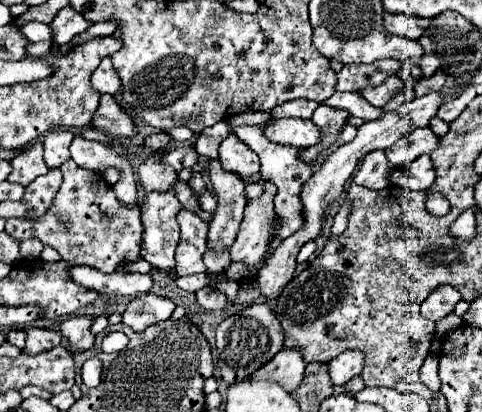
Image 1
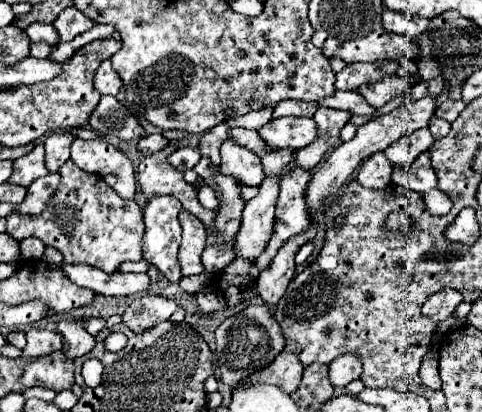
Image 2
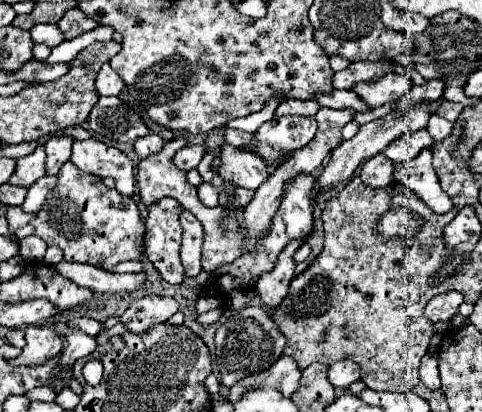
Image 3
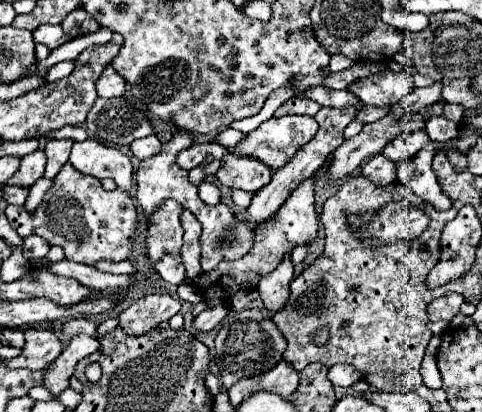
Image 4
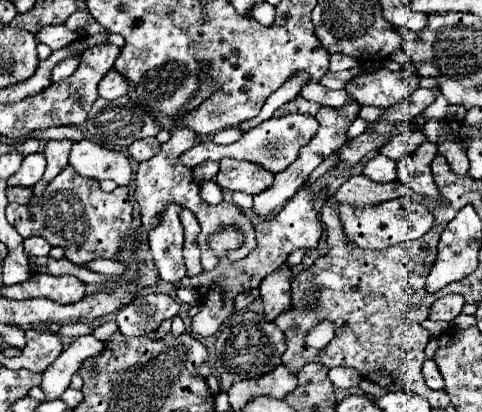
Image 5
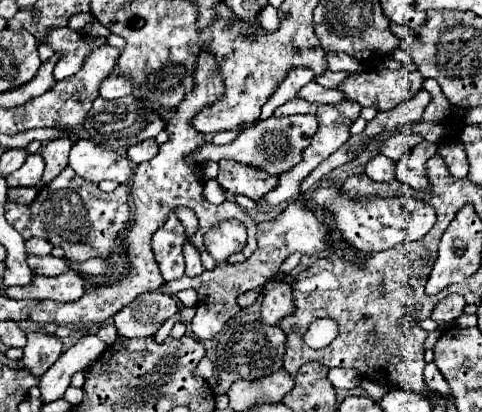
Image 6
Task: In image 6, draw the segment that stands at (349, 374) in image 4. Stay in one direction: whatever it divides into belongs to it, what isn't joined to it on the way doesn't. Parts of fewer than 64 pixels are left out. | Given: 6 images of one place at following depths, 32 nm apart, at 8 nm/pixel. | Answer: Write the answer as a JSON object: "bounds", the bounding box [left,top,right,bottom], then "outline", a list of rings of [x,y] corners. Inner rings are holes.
{"bounds":[328,368,362,388],"outline":[[[330,368],[328,378],[334,388],[356,388],[362,382],[360,374],[354,368]]]}

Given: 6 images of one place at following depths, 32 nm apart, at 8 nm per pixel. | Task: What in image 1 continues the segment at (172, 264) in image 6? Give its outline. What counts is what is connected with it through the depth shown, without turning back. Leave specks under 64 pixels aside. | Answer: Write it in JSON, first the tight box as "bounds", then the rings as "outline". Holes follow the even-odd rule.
{"bounds":[142,192,182,268],"outline":[[[148,192],[142,210],[142,258],[156,268],[174,268],[174,250],[180,240],[176,214],[182,208],[174,192]]]}

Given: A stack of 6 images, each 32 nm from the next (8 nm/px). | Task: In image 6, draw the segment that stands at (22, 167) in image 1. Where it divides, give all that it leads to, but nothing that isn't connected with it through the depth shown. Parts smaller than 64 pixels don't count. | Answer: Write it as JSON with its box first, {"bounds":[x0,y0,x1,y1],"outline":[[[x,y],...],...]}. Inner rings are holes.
{"bounds":[6,154,44,186],"outline":[[[30,154],[26,158],[26,162],[22,164],[22,168],[18,172],[12,172],[6,178],[6,184],[12,186],[34,186],[40,182],[44,172],[44,158],[40,154]]]}

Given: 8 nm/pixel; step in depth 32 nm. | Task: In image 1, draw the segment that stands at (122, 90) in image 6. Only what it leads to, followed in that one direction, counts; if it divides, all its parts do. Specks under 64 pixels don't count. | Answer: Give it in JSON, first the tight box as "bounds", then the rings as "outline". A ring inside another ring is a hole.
{"bounds":[92,58,120,94],"outline":[[[104,58],[100,66],[92,74],[92,88],[98,90],[100,94],[116,94],[120,88],[120,78],[116,70],[112,68],[110,58]]]}

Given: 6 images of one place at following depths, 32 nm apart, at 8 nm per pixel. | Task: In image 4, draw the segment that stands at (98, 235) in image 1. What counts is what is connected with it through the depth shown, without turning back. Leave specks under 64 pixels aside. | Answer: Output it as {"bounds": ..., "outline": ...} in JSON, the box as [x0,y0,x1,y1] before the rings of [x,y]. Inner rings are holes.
{"bounds":[6,162,140,264],"outline":[[[66,162],[64,168],[56,174],[54,186],[46,192],[36,212],[26,212],[24,206],[6,206],[6,218],[20,238],[36,234],[48,240],[50,246],[62,246],[66,252],[66,260],[80,264],[96,264],[100,260],[128,260],[140,234],[134,200],[118,188],[112,192],[104,190],[100,180],[76,172],[70,162]]]}

